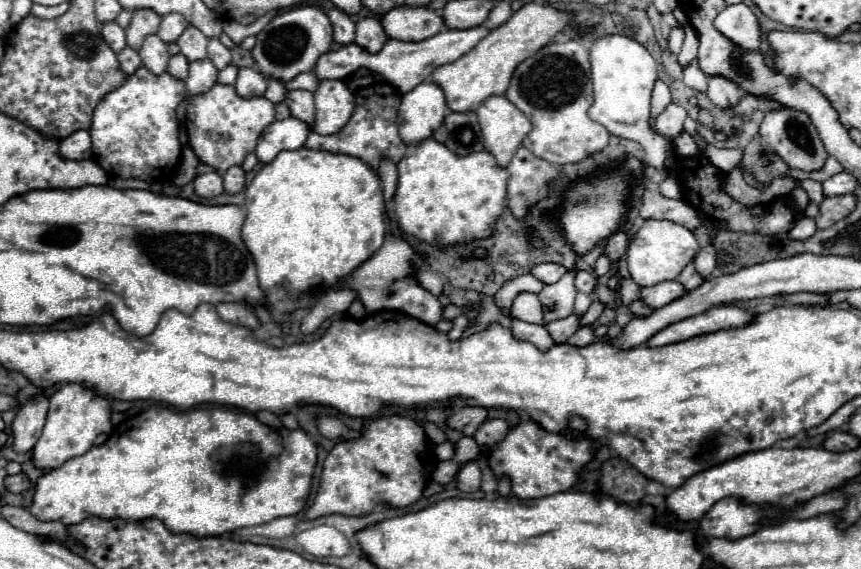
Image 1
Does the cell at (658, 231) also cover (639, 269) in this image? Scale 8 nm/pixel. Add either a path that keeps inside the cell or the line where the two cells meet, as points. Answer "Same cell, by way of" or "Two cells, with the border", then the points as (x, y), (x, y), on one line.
Same cell, by way of (648, 270)

